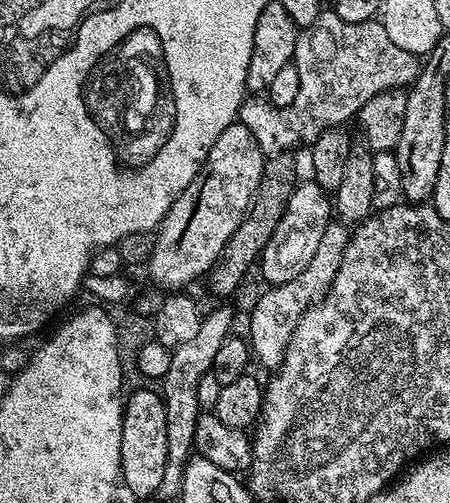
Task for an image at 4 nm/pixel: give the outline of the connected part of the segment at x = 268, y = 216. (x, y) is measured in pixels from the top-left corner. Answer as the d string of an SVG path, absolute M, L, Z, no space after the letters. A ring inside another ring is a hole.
M269 157L264 164L262 180L256 189L256 195L252 197L252 205L248 207L248 213L234 228L234 236L226 244L226 248L220 253L220 258L208 269L206 283L208 290L216 300L228 300L236 293L236 289L249 277L248 269L255 267L260 260L260 254L270 244L270 236L274 236L274 228L278 228L278 220L282 220L282 212L286 212L286 204L298 185L296 170L292 167L291 157Z

